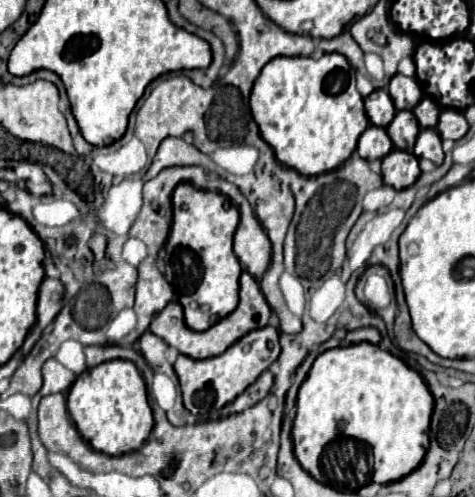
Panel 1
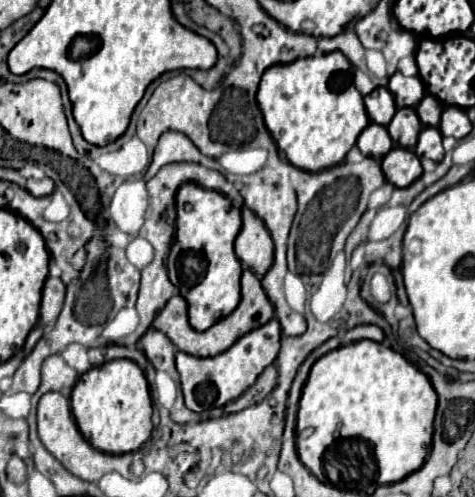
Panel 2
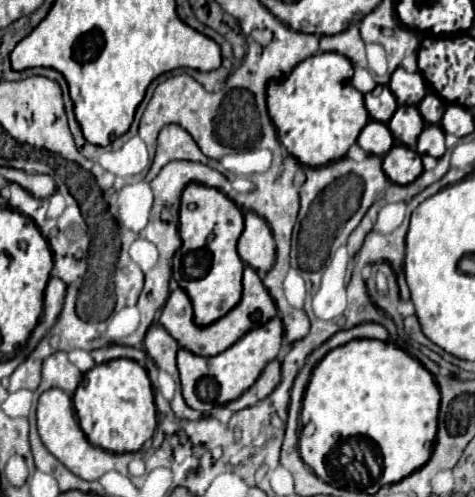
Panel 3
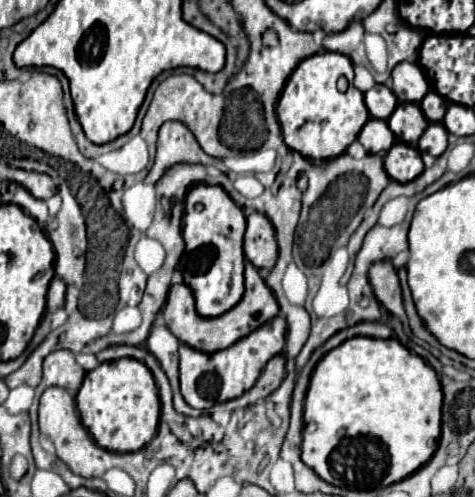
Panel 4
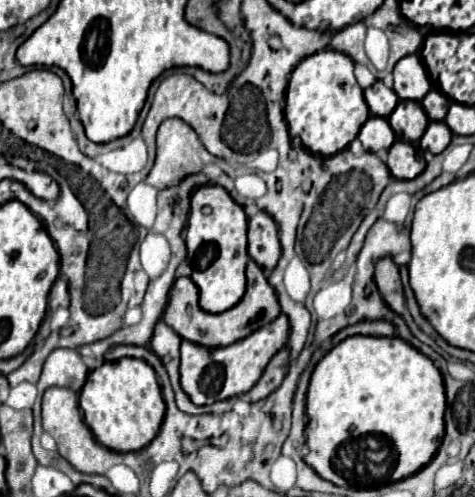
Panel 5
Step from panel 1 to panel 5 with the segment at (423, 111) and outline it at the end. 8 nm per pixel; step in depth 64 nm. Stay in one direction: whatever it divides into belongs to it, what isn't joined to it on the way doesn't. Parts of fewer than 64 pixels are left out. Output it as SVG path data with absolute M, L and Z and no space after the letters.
M440 90L428 92L428 96L424 96L424 100L422 100L422 106L430 120L444 120L450 104L452 104L452 100L448 100L448 96L444 96Z

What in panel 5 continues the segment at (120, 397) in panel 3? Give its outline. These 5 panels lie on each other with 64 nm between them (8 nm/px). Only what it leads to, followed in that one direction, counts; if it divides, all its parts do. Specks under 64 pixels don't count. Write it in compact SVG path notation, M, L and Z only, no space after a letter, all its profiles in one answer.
M138 358L106 360L92 370L80 392L80 408L96 440L114 452L136 452L150 444L166 412L154 368Z

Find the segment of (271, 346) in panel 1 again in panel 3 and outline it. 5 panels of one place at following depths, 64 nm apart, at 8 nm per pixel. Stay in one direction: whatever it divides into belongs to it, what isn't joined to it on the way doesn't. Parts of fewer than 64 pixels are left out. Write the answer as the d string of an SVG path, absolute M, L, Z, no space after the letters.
M276 316L268 324L254 328L252 332L242 336L236 344L232 344L228 350L216 356L204 358L180 348L178 370L180 370L180 382L182 382L182 396L186 404L198 412L208 414L214 406L228 404L238 396L242 396L258 380L264 366L278 356L282 348L282 336L284 336L284 326L282 326L282 320Z

